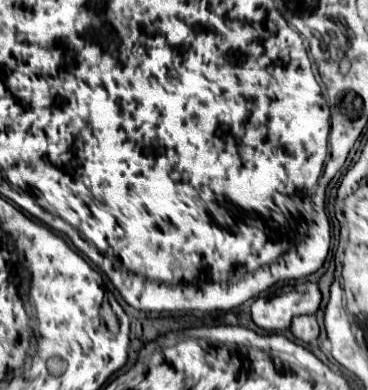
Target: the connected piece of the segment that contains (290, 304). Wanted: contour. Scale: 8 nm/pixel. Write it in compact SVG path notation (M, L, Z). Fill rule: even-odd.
M304 281L298 283L292 291L280 293L274 297L258 297L252 307L250 315L256 327L264 331L286 331L290 327L292 317L296 315L314 315L320 307L320 291L316 283Z

